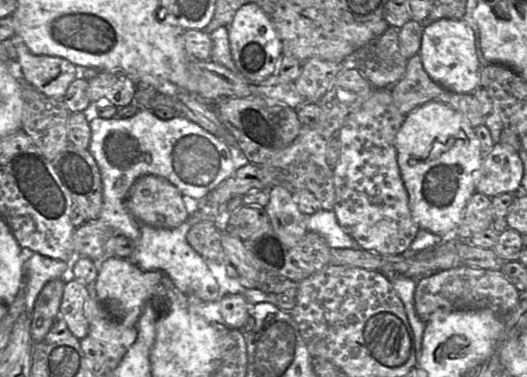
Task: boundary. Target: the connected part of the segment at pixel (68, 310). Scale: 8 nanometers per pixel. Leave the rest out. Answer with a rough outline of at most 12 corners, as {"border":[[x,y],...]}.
{"border":[[68,276],[59,315],[79,340],[89,333],[88,287]]}

